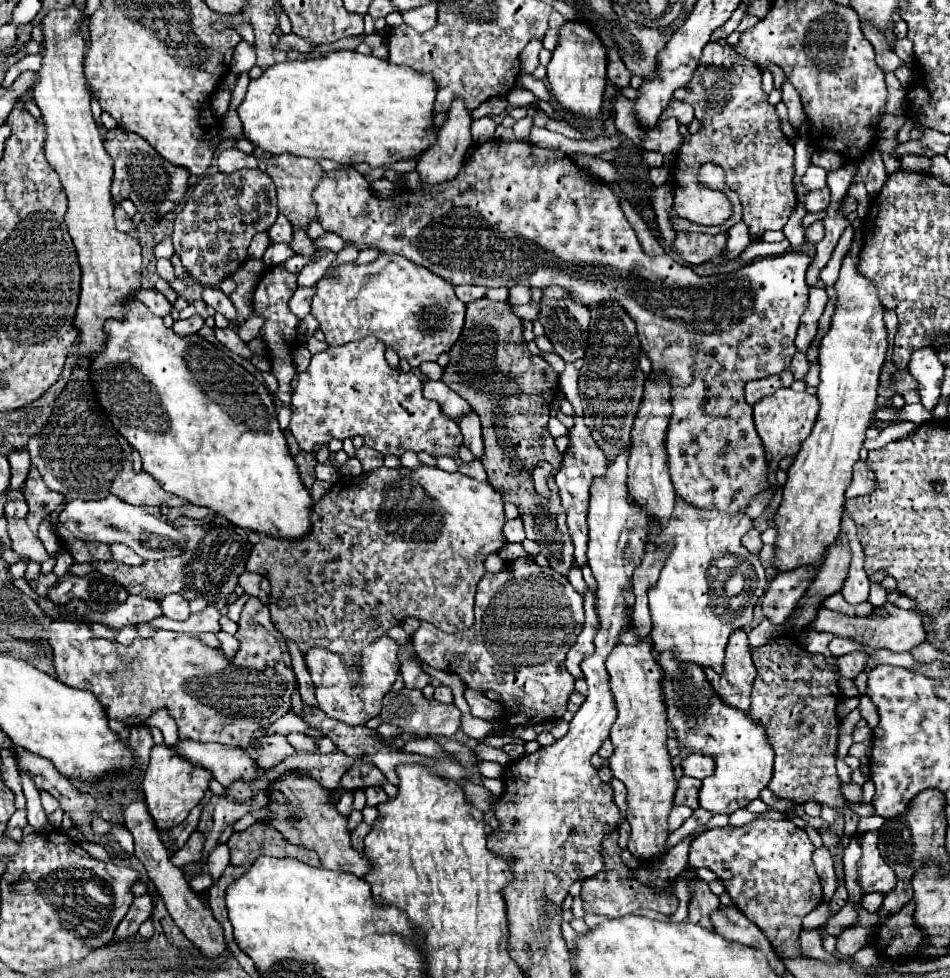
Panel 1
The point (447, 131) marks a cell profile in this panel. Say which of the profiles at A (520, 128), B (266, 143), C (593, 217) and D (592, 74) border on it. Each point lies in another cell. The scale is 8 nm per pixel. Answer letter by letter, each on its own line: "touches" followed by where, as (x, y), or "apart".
A: apart
B: touches (431, 145)
C: touches (456, 176)
D: apart

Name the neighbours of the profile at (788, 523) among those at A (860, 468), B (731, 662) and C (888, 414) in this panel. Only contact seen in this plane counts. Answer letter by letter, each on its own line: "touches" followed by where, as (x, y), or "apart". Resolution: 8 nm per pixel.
A: touches (850, 480)
B: apart
C: touches (873, 416)

